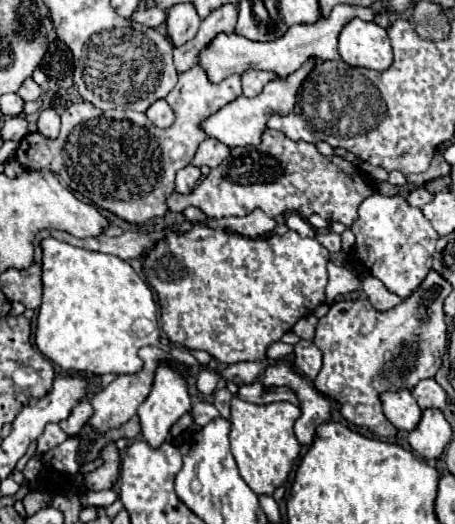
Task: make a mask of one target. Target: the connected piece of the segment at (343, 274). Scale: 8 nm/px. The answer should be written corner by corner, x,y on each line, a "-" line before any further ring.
329,260
327,263
327,271
329,276
325,298
327,305
332,305
337,296
357,290
361,293
363,292
359,280
344,266
337,266

